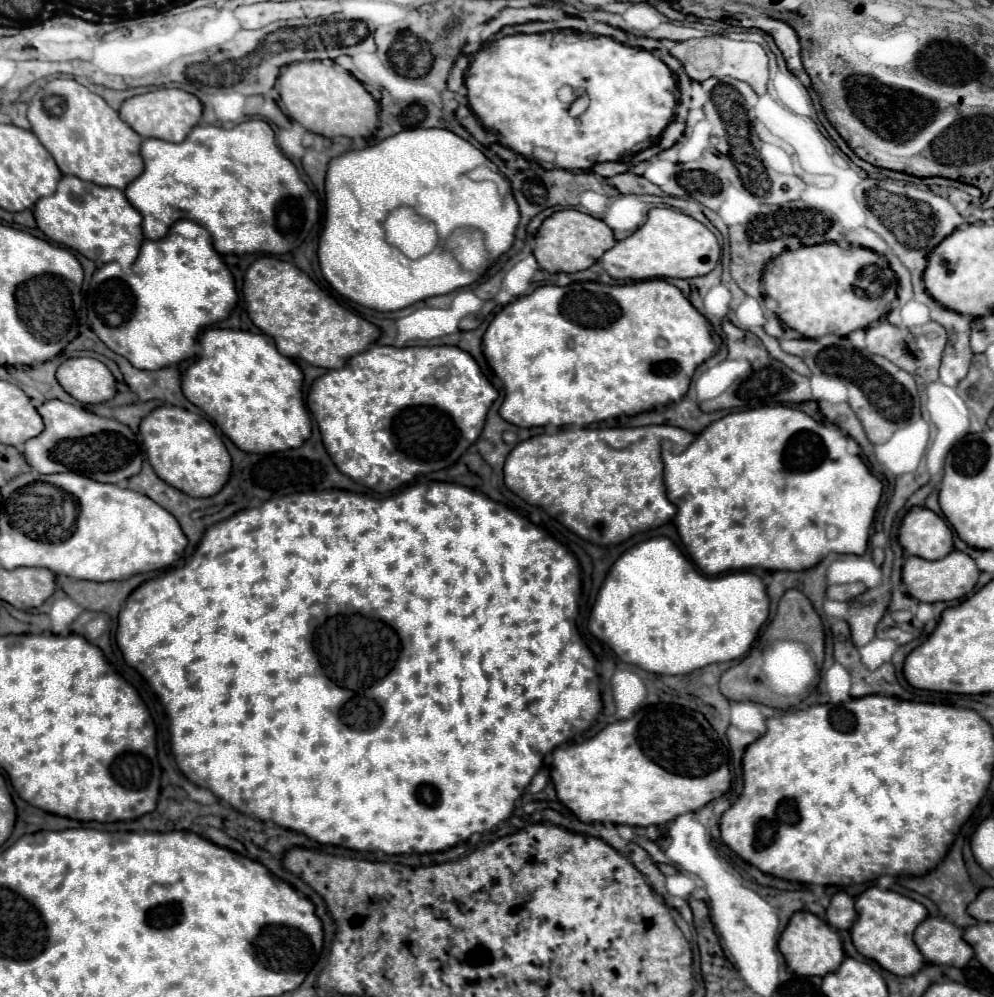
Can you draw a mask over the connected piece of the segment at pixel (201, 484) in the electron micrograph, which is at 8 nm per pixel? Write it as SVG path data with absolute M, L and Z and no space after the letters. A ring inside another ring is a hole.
M162 405L150 411L140 423L146 457L156 475L168 485L188 493L190 497L216 495L230 475L230 455L216 433L214 425L198 413L174 405Z

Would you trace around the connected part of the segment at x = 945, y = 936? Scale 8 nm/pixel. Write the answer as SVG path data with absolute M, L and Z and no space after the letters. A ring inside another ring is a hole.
M928 917L916 927L914 943L932 965L964 967L974 957L974 951L962 939L960 929L936 917Z

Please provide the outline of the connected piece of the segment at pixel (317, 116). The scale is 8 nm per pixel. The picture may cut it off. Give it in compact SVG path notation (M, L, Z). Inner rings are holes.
M300 61L280 69L280 101L290 119L324 137L370 139L378 127L378 103L364 85L338 65L324 61Z

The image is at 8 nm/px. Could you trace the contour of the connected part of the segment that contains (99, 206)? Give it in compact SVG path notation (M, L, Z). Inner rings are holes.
M62 175L54 195L42 197L34 205L34 219L50 241L78 251L94 263L118 261L122 267L130 267L144 241L142 215L138 215L120 189L100 187L74 175Z

